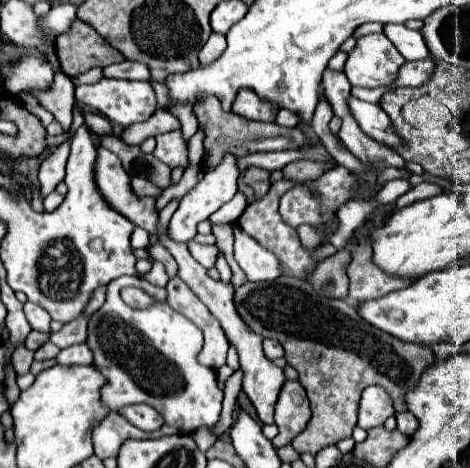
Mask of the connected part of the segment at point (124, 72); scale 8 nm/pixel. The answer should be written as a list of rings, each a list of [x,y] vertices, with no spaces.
[[[119,62],[103,68],[103,78],[123,78],[123,80],[149,80],[151,72],[141,62]]]

